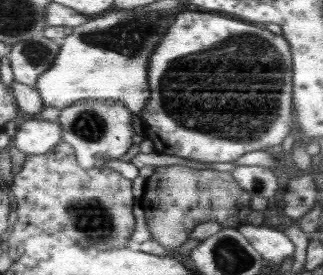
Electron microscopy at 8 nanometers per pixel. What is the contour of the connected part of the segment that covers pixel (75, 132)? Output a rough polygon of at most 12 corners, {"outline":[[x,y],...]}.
{"outline":[[116,101],[61,111],[62,142],[83,169],[132,147],[132,114]]}

